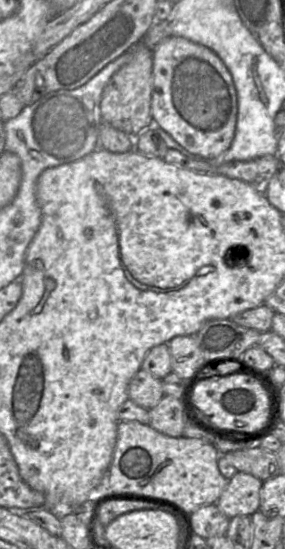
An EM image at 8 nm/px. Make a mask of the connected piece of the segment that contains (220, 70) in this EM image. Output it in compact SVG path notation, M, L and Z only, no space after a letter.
M169 36L153 49L151 116L190 153L213 159L226 152L236 132L238 100L230 71L206 46Z

